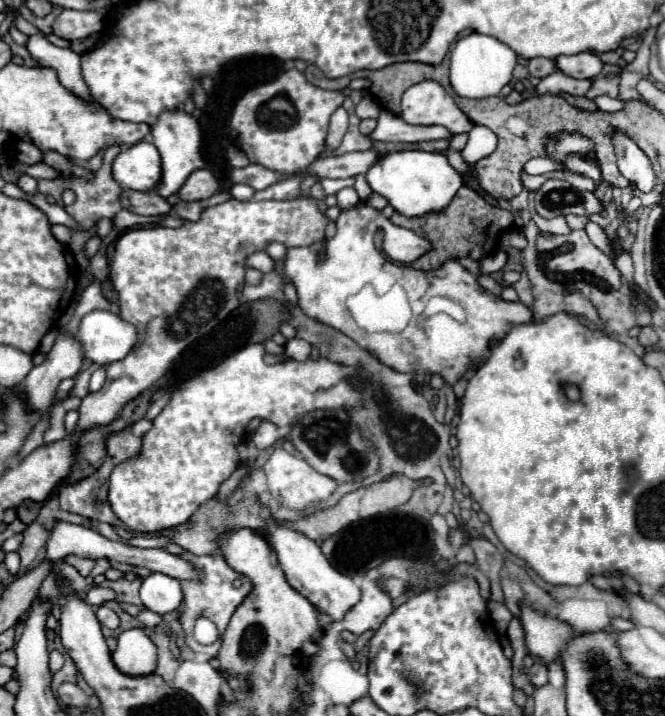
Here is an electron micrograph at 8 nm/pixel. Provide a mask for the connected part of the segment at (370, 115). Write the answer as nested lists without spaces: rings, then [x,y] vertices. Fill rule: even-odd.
[[[364,97],[356,105],[356,115],[360,119],[378,119],[378,113],[380,113],[380,105],[372,97]]]

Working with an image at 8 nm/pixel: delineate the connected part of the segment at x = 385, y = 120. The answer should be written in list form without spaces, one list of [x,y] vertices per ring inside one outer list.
[[[382,109],[378,127],[370,135],[370,139],[378,141],[434,141],[434,139],[450,139],[452,133],[446,127],[432,125],[432,127],[416,127],[404,123],[400,117],[392,115],[388,109]]]

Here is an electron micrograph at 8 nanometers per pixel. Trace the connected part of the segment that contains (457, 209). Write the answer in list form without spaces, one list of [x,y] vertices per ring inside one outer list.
[[[462,185],[460,191],[456,193],[456,197],[452,199],[452,203],[448,207],[444,207],[444,211],[434,211],[422,217],[404,217],[394,213],[390,217],[390,221],[394,225],[412,229],[414,233],[422,235],[424,239],[428,239],[432,243],[432,251],[424,253],[422,259],[410,263],[410,267],[414,269],[438,269],[446,259],[458,259],[458,257],[472,257],[474,261],[482,259],[490,253],[496,251],[498,247],[498,237],[502,231],[506,231],[506,227],[514,225],[514,213],[506,211],[506,209],[498,209],[494,205],[490,205],[480,193],[476,193],[472,187]]]

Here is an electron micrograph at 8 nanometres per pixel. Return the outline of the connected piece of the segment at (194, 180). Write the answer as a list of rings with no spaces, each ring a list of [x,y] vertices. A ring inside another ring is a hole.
[[[198,169],[186,179],[178,195],[182,201],[202,201],[212,197],[218,189],[220,189],[220,183],[214,177],[214,173],[210,169]]]

